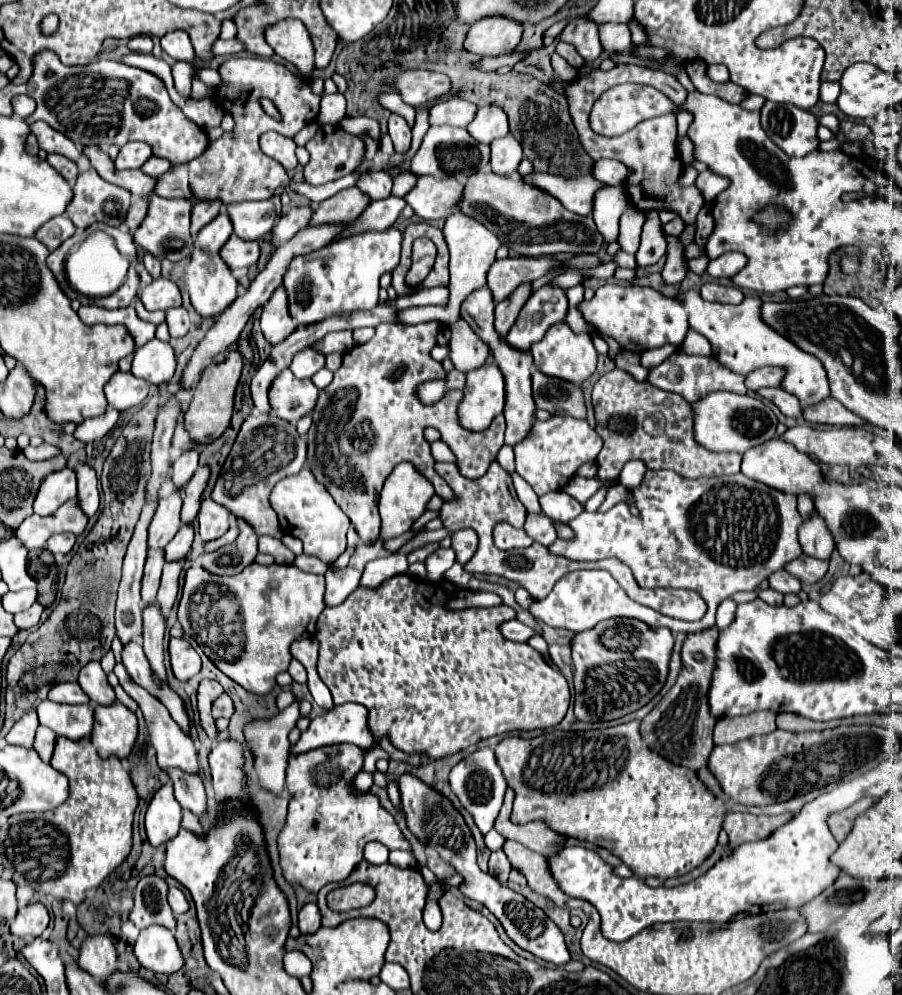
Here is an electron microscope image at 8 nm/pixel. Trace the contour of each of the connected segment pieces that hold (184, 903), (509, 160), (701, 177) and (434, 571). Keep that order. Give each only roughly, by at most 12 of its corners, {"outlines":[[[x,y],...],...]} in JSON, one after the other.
{"outlines":[[[178,887],[168,889],[168,903],[176,915],[188,911],[188,899]],[[512,135],[496,139],[490,167],[512,175],[522,161],[522,147]],[[710,171],[698,173],[694,187],[702,193],[704,203],[716,199],[722,187],[724,177]],[[438,549],[426,559],[428,579],[440,581],[454,565],[454,549]]]}

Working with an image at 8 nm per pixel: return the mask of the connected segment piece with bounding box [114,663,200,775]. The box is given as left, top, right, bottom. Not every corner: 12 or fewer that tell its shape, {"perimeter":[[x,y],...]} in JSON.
{"perimeter":[[122,663],[114,673],[144,713],[162,771],[198,775],[192,739],[168,709],[132,683]]}

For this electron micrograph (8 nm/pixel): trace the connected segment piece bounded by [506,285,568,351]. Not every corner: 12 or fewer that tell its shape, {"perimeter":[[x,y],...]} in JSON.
{"perimeter":[[540,287],[506,341],[530,351],[568,311],[566,291]]}

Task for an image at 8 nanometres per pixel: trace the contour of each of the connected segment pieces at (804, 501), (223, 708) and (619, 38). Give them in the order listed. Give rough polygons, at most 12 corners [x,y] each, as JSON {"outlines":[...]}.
{"outlines":[[[808,494],[797,498],[798,511],[804,521],[812,517],[812,499]],[[226,693],[214,701],[211,709],[215,719],[229,719],[233,702]],[[602,23],[600,43],[608,55],[632,45],[624,23]]]}

